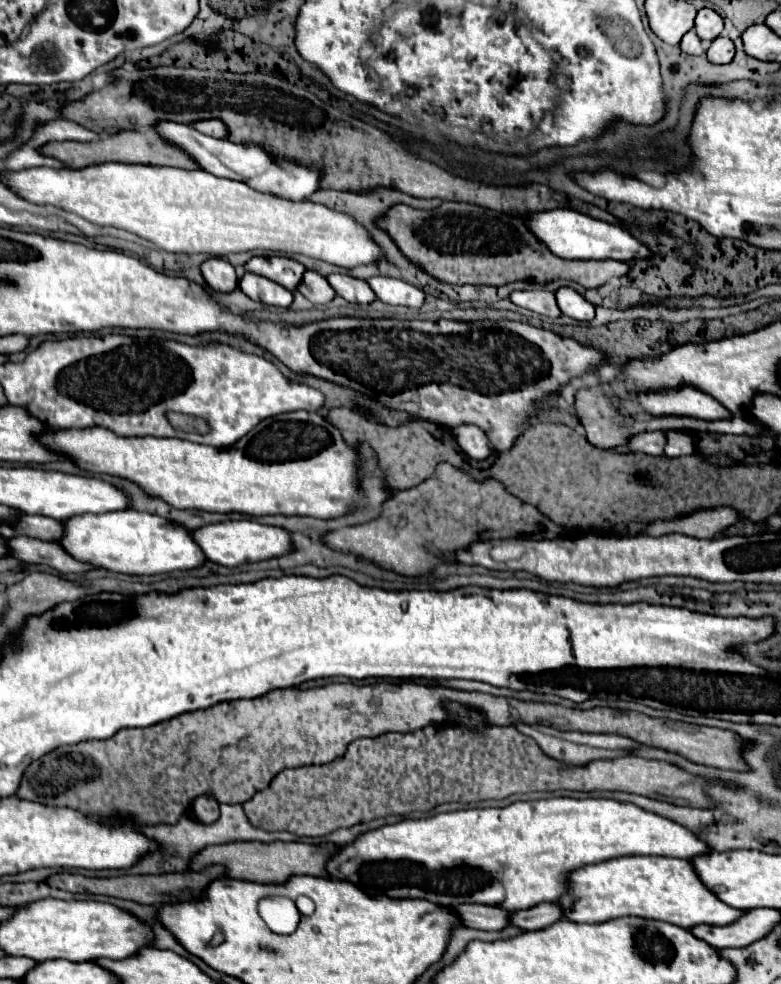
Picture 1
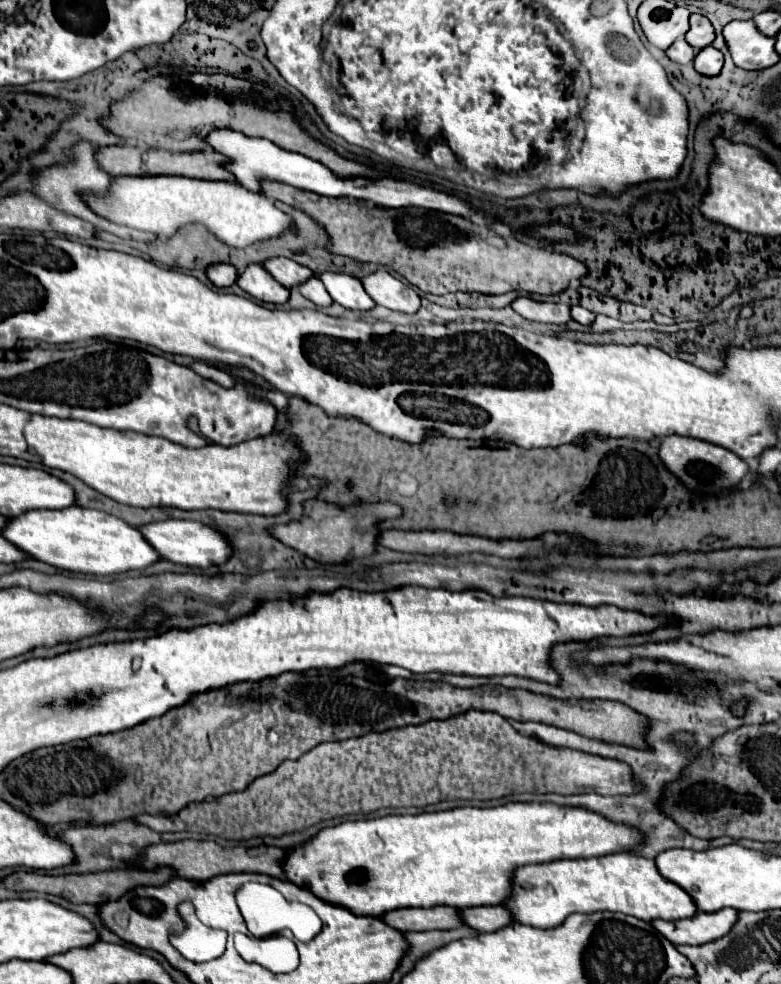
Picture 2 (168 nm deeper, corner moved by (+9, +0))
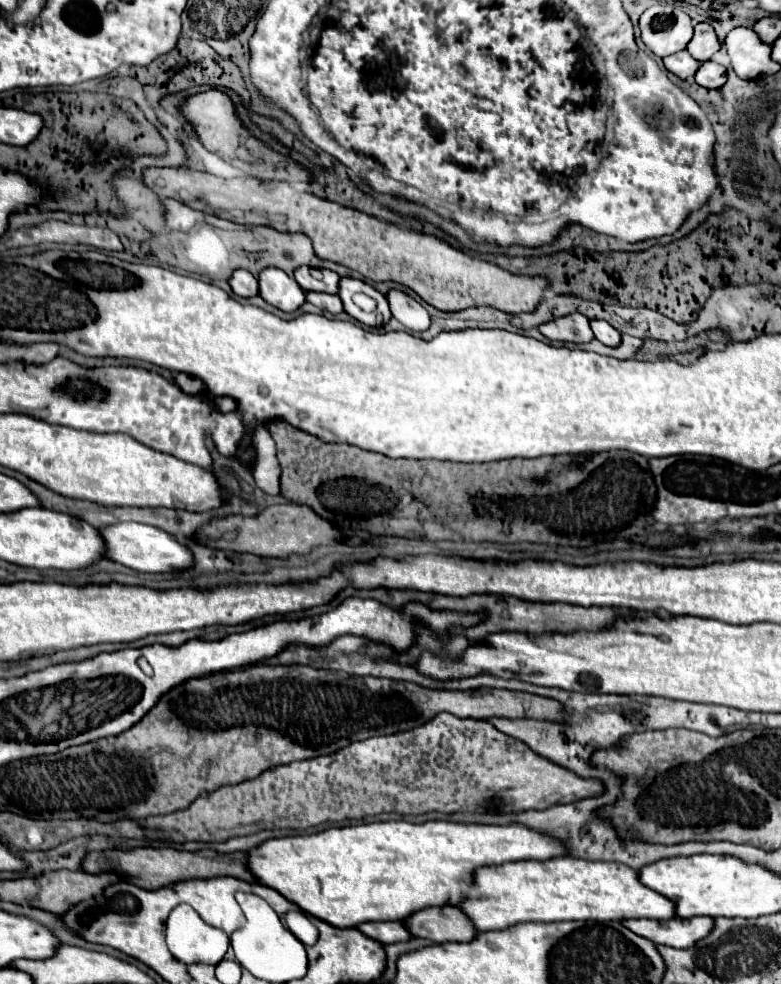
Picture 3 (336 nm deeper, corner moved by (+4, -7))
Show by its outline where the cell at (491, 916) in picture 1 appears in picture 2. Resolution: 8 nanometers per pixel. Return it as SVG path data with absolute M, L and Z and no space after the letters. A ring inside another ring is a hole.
M434 906L434 908L400 908L386 912L382 916L386 924L394 930L406 932L424 932L424 930L448 930L462 926L458 912L450 906Z

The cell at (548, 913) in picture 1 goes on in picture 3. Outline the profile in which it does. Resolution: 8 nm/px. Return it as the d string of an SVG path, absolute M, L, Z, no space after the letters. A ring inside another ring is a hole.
M451 905L417 911L409 919L405 919L405 925L415 937L431 939L435 943L473 941L479 935L471 919L463 911L459 911L459 907Z

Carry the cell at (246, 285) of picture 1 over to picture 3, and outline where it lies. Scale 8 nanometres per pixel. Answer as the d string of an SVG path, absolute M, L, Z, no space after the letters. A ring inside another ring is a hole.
M267 269L259 273L259 295L281 311L295 311L305 303L303 289L283 271Z

